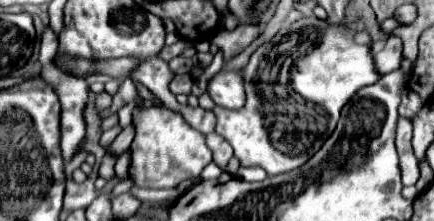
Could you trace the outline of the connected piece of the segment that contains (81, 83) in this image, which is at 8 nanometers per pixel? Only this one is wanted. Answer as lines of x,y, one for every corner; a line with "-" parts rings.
51,26
45,28
43,36
41,36
41,48
39,48
39,62
41,62
41,74
45,76
47,82
55,84
57,92
59,92
59,98
61,98
61,106
63,106
63,112
61,112
61,148
63,148
63,160
69,162
75,148
79,146
79,142
83,140
85,136
85,118
83,118
83,110
87,106
87,98
89,98
89,82
85,78
75,78
75,76
67,76
63,74
59,68
55,68
53,64
53,54
57,52
57,34
53,32

